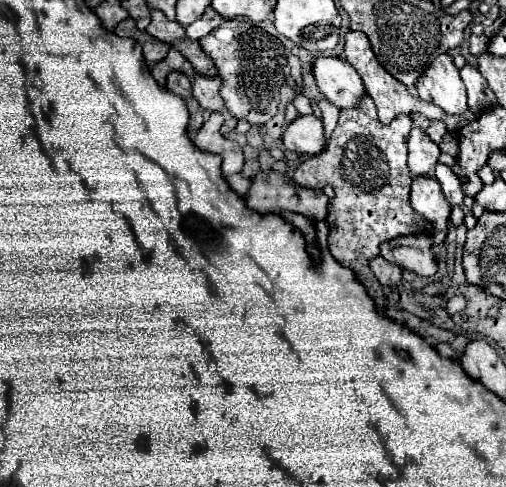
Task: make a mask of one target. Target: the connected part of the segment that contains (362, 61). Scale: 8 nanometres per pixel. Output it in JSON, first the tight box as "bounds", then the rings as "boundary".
{"bounds":[345,32,477,132],"boundary":[[[347,32],[347,36],[345,36],[345,58],[347,58],[347,62],[357,70],[357,74],[363,78],[363,84],[365,84],[365,88],[367,88],[367,94],[373,98],[373,102],[375,102],[375,106],[377,106],[377,110],[379,110],[379,120],[381,120],[381,124],[389,124],[389,122],[391,122],[395,116],[399,116],[399,114],[421,112],[421,114],[429,116],[431,120],[443,120],[443,122],[447,124],[449,132],[455,132],[455,130],[467,126],[469,122],[473,122],[473,120],[477,118],[475,112],[465,112],[465,114],[461,114],[461,116],[449,116],[447,112],[443,112],[443,110],[437,108],[435,104],[425,104],[425,102],[421,102],[419,98],[411,96],[401,82],[397,82],[389,72],[385,72],[385,68],[381,68],[381,64],[379,64],[377,58],[373,56],[369,38],[367,38],[365,34],[361,34],[361,32]]]}

